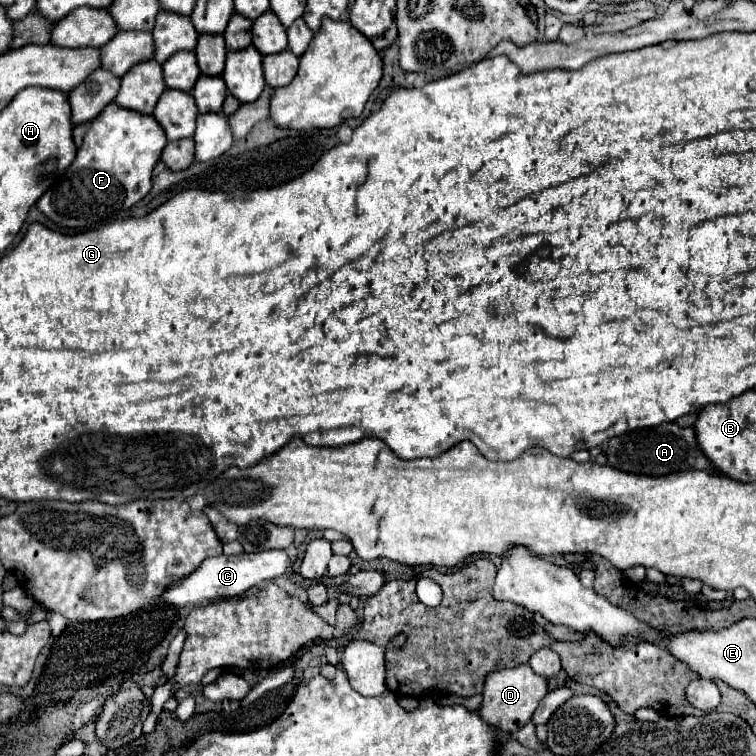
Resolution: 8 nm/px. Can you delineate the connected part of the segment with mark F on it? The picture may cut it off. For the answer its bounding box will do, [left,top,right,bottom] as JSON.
[37,105,167,229]

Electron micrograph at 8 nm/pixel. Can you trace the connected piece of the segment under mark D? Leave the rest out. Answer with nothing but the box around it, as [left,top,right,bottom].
[477,665,547,733]

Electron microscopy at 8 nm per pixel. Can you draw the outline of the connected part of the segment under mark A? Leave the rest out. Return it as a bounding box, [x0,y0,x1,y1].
[603,423,717,477]

